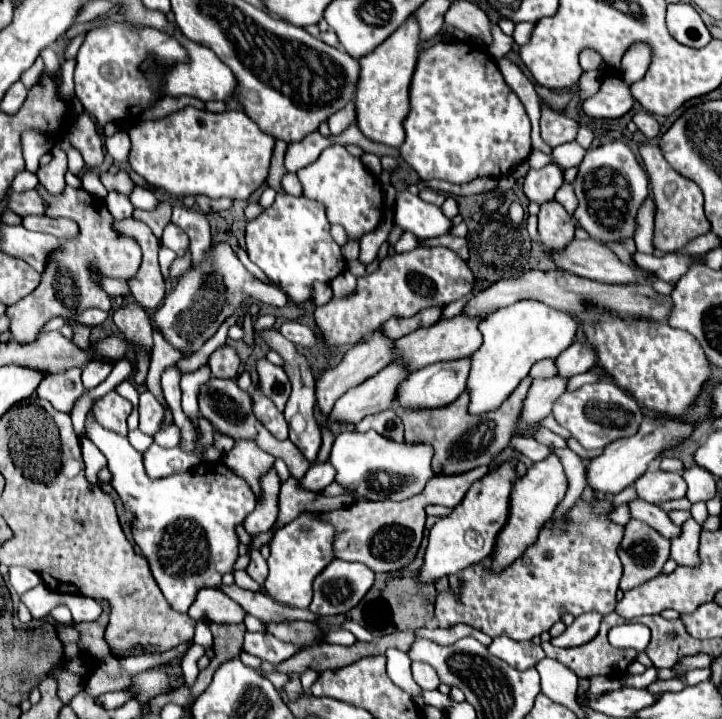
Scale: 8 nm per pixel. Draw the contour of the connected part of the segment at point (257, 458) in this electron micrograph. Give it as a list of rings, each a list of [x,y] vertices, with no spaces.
[[[238,441],[222,459],[234,473],[246,479],[258,495],[258,475],[274,465],[274,457],[256,447],[256,441]]]

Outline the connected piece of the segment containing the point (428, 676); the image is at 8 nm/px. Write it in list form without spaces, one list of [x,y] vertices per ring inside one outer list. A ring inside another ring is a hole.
[[[412,663],[412,675],[422,689],[438,689],[438,673],[428,663]]]

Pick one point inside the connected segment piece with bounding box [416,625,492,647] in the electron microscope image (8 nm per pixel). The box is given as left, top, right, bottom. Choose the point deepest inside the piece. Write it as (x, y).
(453, 634)

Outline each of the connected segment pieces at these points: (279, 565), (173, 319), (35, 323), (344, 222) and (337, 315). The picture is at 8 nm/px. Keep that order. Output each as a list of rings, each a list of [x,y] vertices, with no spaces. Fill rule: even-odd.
[[[302,513],[292,523],[276,531],[270,541],[270,556],[267,560],[268,576],[264,582],[266,593],[284,605],[308,607],[312,601],[312,583],[318,573],[334,559],[334,535],[336,529],[314,513]]]
[[[216,243],[208,249],[206,259],[202,259],[198,265],[190,265],[178,277],[174,291],[154,313],[154,325],[176,349],[198,351],[218,331],[218,327],[228,317],[232,317],[244,301],[250,299],[274,307],[284,307],[288,301],[286,295],[282,295],[282,291],[278,291],[278,287],[274,287],[272,283],[264,285],[258,279],[254,279],[228,243]]]
[[[40,183],[36,191],[46,201],[46,217],[72,219],[74,223],[78,223],[80,231],[76,237],[62,241],[60,247],[48,255],[40,285],[30,295],[22,297],[18,303],[8,307],[8,315],[12,319],[12,325],[10,325],[12,337],[22,343],[34,341],[36,333],[52,317],[58,317],[58,315],[66,317],[72,313],[80,313],[88,307],[100,307],[104,311],[110,311],[112,301],[108,293],[98,283],[94,283],[92,275],[110,277],[110,279],[116,277],[116,279],[128,281],[136,275],[142,261],[140,245],[112,227],[112,215],[106,209],[104,199],[94,197],[84,189],[74,189],[70,185],[66,185],[60,195],[48,193]]]
[[[330,145],[314,163],[302,167],[296,175],[304,187],[304,197],[324,203],[330,223],[342,225],[352,241],[360,241],[364,233],[374,231],[382,223],[382,185],[358,157],[352,157],[346,151],[344,145]]]
[[[416,247],[408,253],[400,253],[400,255],[390,255],[386,259],[380,261],[378,269],[370,275],[364,275],[358,279],[358,291],[356,295],[348,297],[348,299],[332,299],[326,305],[320,305],[314,313],[316,323],[322,331],[322,337],[328,341],[328,345],[334,347],[352,347],[356,343],[362,341],[362,337],[366,337],[366,333],[376,331],[378,327],[382,327],[382,323],[386,323],[390,317],[398,315],[398,317],[412,317],[418,311],[426,309],[426,307],[436,307],[436,305],[448,305],[456,299],[462,299],[466,295],[470,295],[474,289],[474,275],[468,269],[468,265],[458,259],[458,255],[446,247]]]

